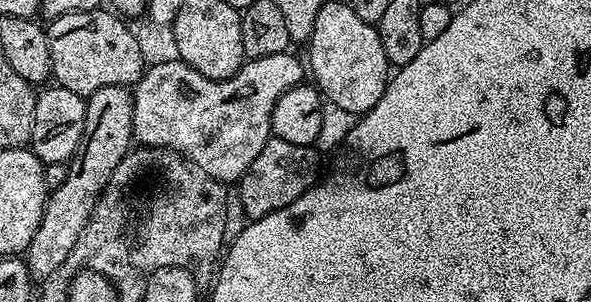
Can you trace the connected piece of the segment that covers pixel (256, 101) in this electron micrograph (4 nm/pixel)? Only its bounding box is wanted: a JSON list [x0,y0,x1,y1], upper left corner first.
[132,51,303,182]

